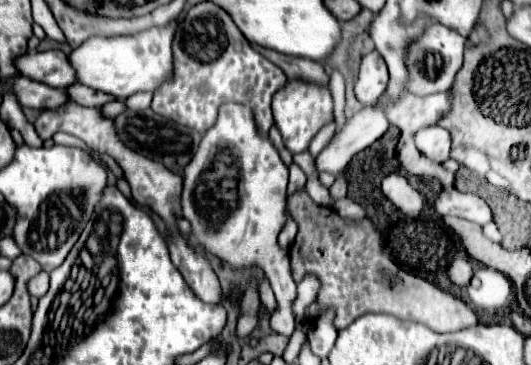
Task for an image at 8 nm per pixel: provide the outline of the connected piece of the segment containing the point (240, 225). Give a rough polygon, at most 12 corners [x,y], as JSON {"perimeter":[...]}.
{"perimeter":[[222,104],[184,168],[204,252],[264,270],[291,337],[288,166],[254,112]]}

